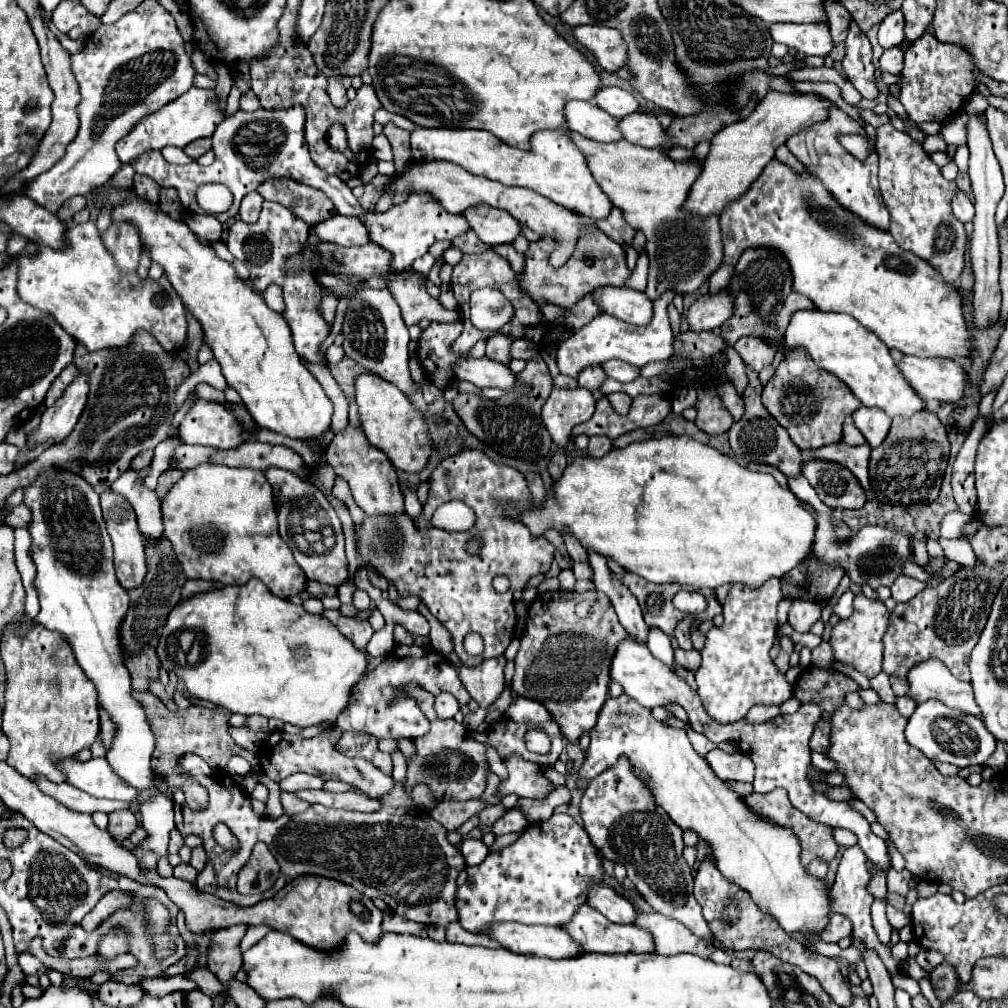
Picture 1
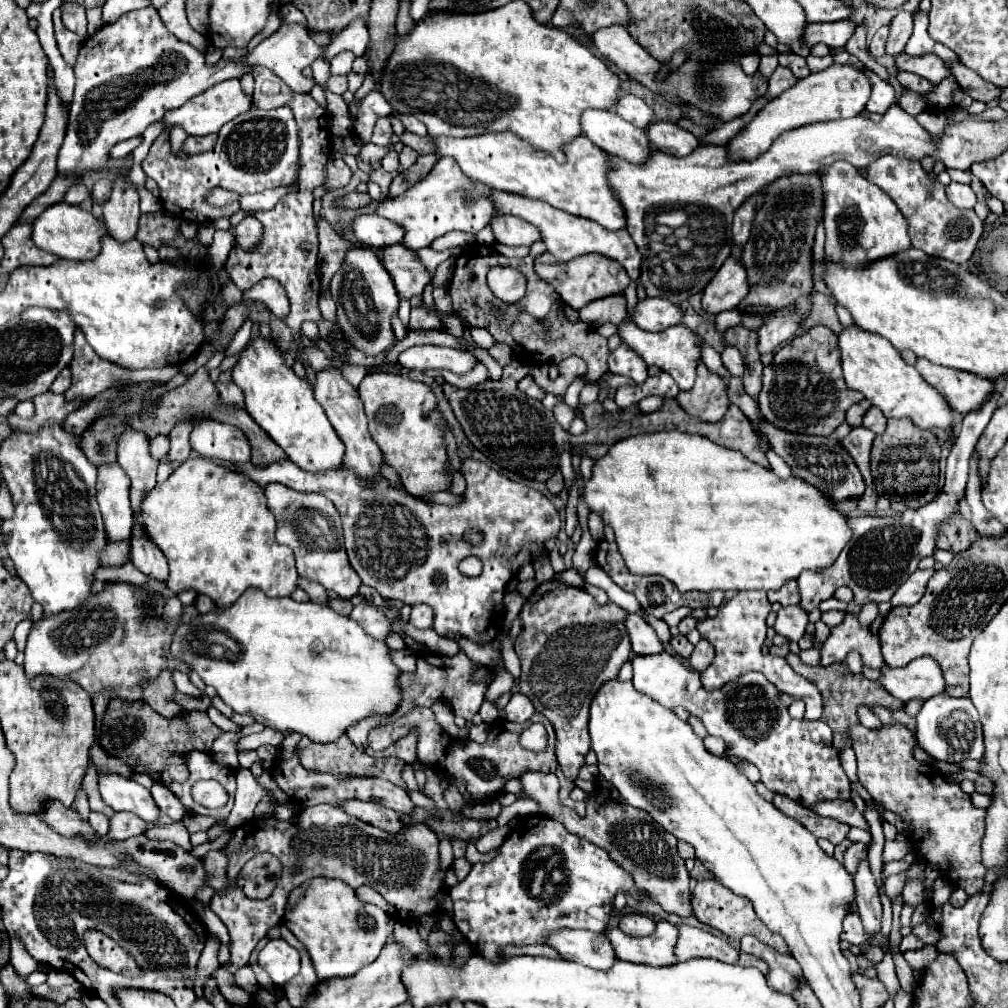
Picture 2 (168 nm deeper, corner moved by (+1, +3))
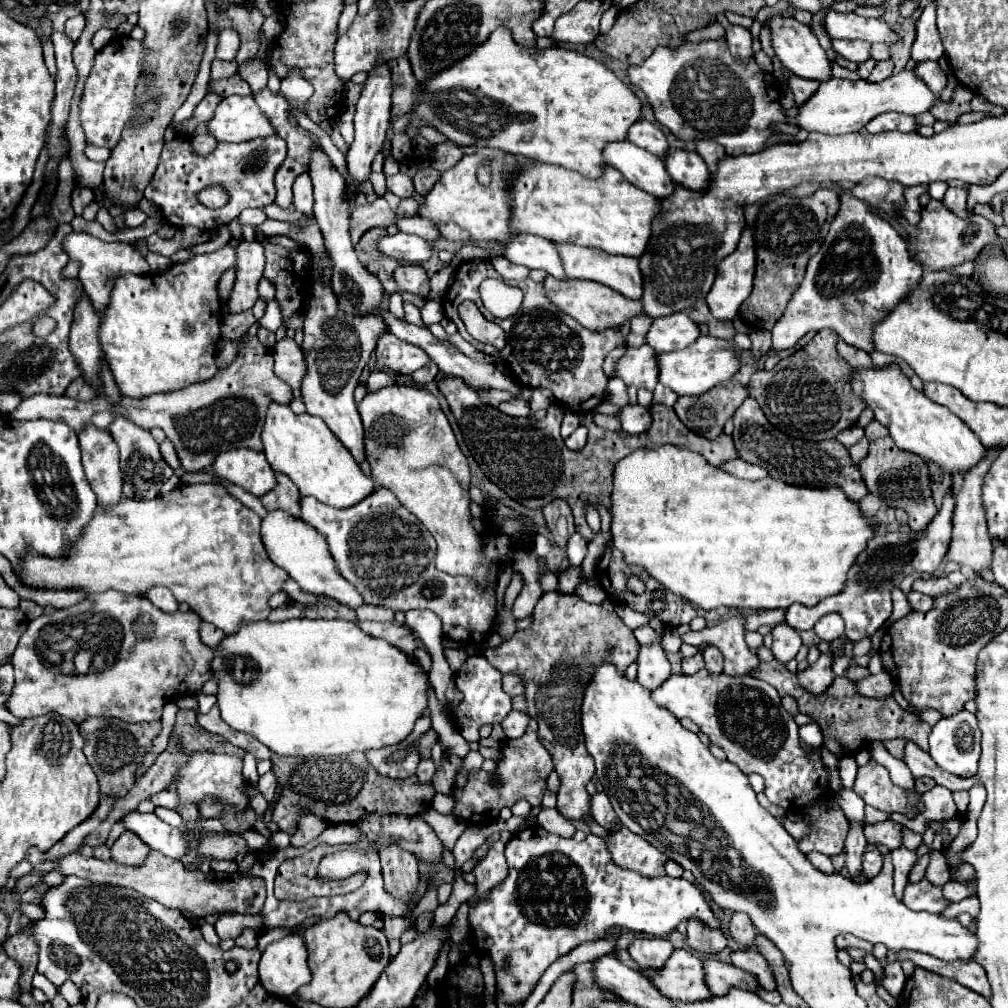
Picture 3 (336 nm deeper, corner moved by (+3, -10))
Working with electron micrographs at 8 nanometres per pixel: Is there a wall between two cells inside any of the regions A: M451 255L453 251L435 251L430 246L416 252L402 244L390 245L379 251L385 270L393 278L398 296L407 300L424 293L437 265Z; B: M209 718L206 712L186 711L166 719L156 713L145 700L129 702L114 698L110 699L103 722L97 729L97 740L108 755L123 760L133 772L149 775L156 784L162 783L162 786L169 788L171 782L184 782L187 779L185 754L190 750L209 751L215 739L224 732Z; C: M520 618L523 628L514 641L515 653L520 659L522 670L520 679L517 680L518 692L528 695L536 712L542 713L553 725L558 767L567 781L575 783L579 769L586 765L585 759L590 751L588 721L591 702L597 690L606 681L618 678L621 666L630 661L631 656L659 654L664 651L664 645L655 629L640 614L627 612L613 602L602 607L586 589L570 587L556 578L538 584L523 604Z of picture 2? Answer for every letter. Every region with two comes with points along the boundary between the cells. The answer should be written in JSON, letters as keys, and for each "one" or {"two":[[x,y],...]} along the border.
{"A":{"two":[[417,252],[418,259],[431,275]]},"B":"one","C":{"two":[[630,612],[625,617],[623,623],[629,635],[632,655]]}}

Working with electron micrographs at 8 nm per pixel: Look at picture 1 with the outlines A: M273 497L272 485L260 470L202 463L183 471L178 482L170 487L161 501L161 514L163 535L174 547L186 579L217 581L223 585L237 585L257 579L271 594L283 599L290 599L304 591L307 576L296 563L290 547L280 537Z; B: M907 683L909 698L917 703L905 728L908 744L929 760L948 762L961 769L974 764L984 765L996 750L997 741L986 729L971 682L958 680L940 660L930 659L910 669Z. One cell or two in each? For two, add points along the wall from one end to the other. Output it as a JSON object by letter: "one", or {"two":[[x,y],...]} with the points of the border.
{"A":"one","B":{"two":[[917,704],[925,699],[937,699],[950,707],[982,719]]}}

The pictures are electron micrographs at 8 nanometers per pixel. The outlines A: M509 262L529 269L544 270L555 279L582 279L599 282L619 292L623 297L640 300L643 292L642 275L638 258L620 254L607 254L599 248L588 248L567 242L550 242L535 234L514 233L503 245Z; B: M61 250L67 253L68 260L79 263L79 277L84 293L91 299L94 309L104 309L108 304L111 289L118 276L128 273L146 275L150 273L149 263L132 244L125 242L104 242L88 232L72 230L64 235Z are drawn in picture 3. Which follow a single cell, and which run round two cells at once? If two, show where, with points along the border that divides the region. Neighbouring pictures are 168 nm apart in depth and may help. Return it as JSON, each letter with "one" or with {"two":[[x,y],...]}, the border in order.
{"A":{"two":[[552,243],[560,258],[566,278]]},"B":"one"}

